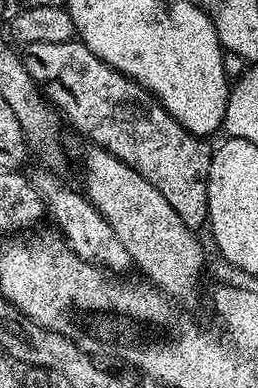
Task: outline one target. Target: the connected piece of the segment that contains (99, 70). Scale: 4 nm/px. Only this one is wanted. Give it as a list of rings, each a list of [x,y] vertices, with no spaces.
[[[77,39],[68,42],[32,42],[25,45],[21,57],[34,83],[44,89],[49,103],[63,117],[66,115],[71,126],[76,131],[83,132],[91,140],[91,145],[110,152],[120,158],[120,162],[132,166],[132,170],[148,178],[148,182],[152,182],[152,186],[156,186],[156,190],[160,190],[160,194],[168,198],[172,210],[176,210],[176,214],[189,228],[198,230],[201,229],[201,224],[203,227],[207,223],[208,170],[212,148],[211,145],[206,145],[209,143],[203,137],[185,132],[180,122],[176,122],[176,118],[172,118],[172,114],[164,110],[155,96],[144,91],[132,78],[120,74],[115,68],[96,58],[96,54],[92,54],[92,50],[88,50],[88,46]]]

